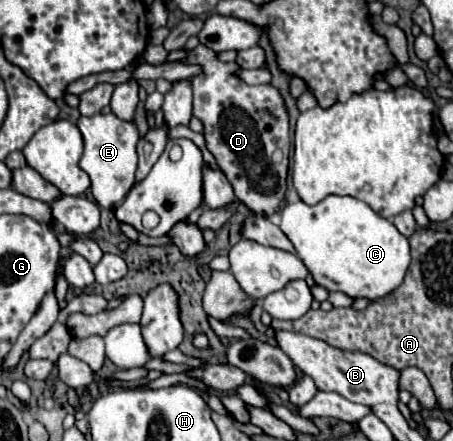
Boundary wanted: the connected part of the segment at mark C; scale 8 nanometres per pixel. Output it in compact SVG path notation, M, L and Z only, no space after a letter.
M329 195L313 207L303 201L285 205L279 227L293 243L297 257L305 263L315 283L327 291L345 293L351 299L365 297L377 301L385 297L403 283L411 263L409 241L397 227L379 217L367 203L347 195Z

